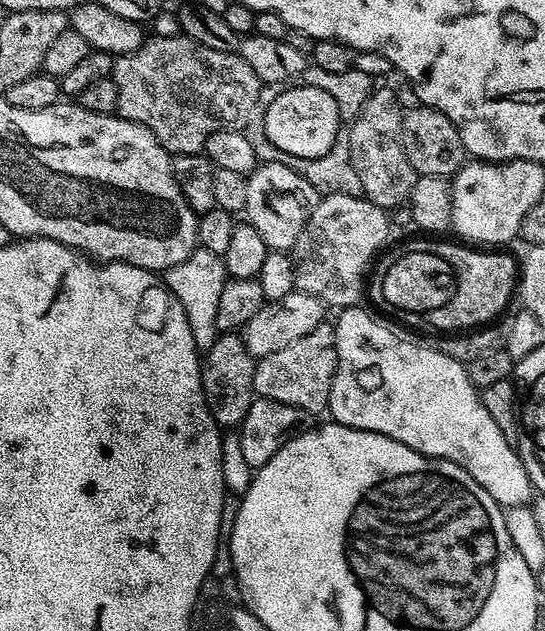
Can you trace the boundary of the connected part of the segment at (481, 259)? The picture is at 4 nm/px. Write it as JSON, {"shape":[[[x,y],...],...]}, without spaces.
{"shape":[[[442,239],[422,240],[426,241],[416,245],[417,252],[436,254],[440,259],[447,261],[454,271],[454,293],[448,299],[448,303],[425,314],[424,321],[439,334],[457,335],[463,331],[485,327],[498,319],[505,311],[510,297],[512,301],[516,293],[515,258],[506,251],[483,251],[481,248],[467,247],[462,243],[453,245],[450,241],[438,241]]]}

